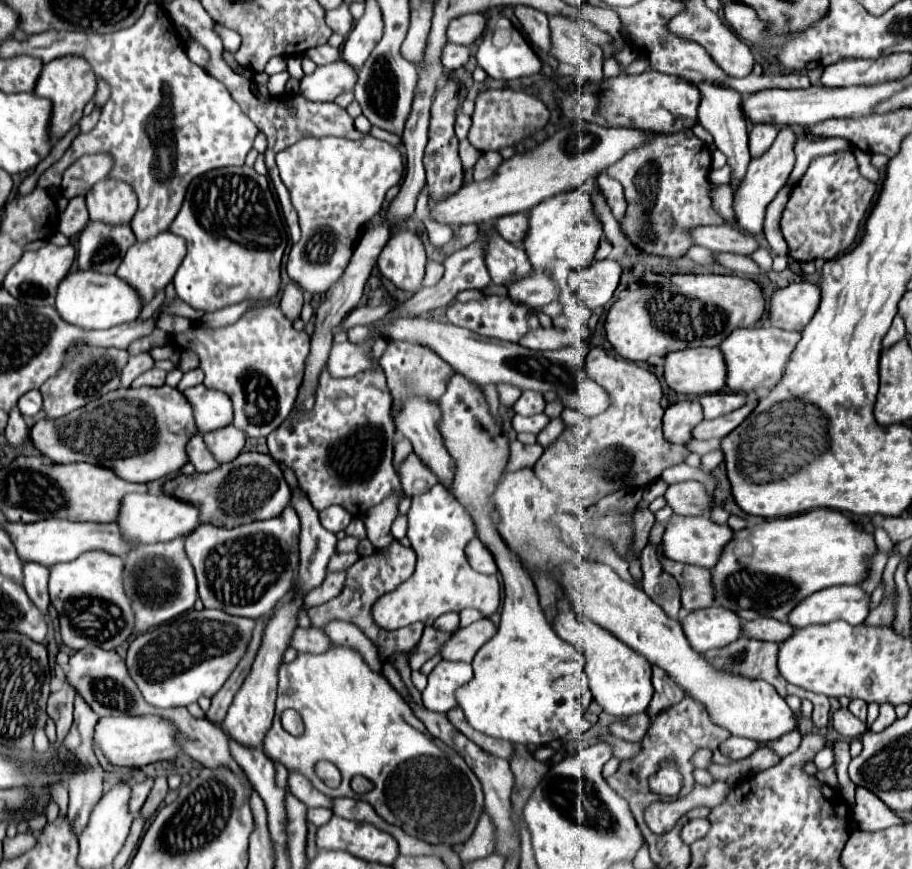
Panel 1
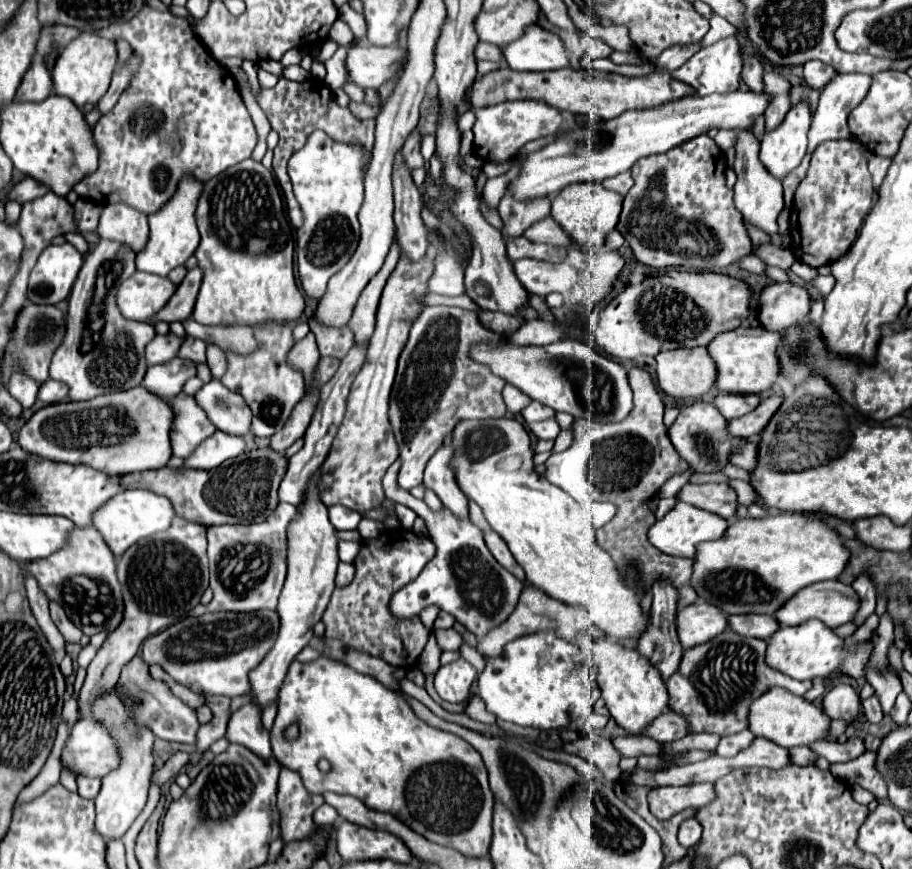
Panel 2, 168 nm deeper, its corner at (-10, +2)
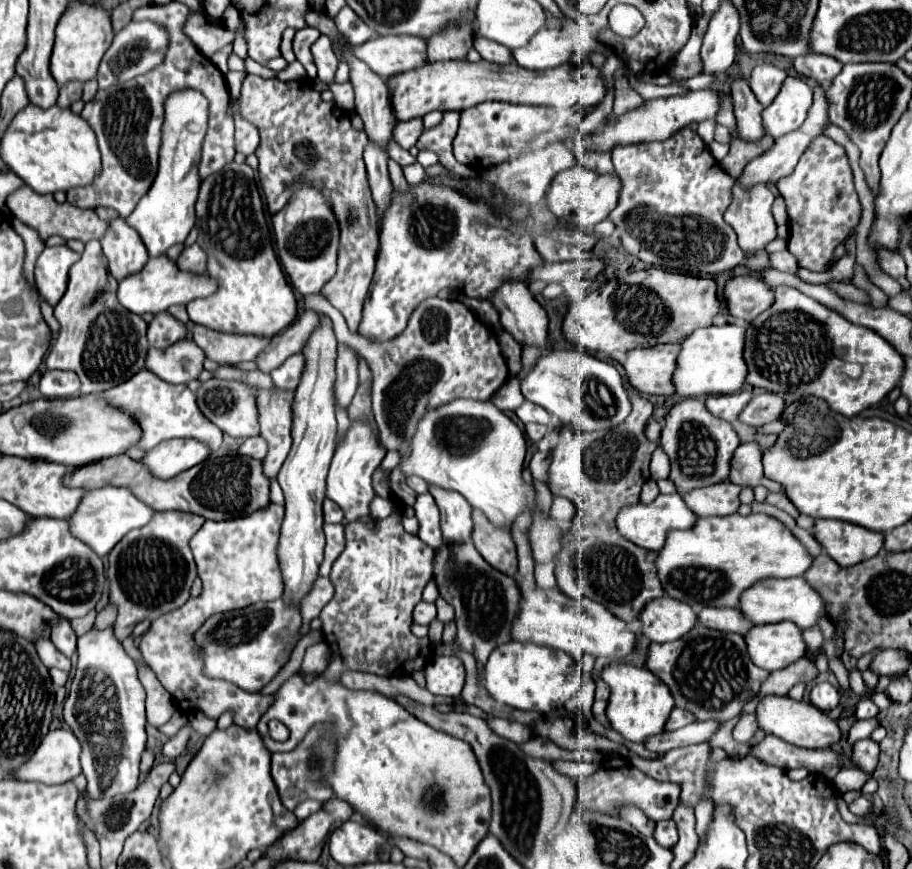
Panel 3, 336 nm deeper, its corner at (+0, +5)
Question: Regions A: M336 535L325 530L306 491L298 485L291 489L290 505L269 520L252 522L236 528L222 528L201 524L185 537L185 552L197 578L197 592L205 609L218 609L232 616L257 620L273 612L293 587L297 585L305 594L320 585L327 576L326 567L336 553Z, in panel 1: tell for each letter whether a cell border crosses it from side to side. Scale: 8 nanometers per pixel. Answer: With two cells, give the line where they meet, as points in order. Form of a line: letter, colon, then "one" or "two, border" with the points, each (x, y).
A: two, border (291, 504), (299, 519), (298, 569), (294, 583)

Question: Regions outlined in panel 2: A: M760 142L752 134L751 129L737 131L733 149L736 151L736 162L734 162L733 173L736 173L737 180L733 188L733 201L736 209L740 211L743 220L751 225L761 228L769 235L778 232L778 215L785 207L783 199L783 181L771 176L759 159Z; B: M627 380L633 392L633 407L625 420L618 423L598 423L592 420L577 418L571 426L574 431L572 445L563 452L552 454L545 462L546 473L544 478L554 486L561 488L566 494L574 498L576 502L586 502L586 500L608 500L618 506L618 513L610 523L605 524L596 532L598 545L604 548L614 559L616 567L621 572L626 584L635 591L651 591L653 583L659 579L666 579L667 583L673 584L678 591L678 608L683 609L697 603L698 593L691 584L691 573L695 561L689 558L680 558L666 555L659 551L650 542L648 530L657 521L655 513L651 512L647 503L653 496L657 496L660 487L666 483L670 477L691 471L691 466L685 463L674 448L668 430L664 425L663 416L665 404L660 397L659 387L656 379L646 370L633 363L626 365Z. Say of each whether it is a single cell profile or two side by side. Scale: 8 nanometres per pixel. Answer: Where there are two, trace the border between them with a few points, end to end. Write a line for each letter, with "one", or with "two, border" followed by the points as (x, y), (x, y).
A: one
B: one

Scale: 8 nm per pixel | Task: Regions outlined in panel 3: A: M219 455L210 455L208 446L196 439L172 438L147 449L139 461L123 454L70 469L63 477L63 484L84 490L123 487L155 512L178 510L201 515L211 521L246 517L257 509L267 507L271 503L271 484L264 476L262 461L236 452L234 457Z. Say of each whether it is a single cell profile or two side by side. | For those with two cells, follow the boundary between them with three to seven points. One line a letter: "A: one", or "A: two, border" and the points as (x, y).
A: two, border (210, 455), (201, 462), (170, 478), (164, 479), (154, 476), (138, 462)

